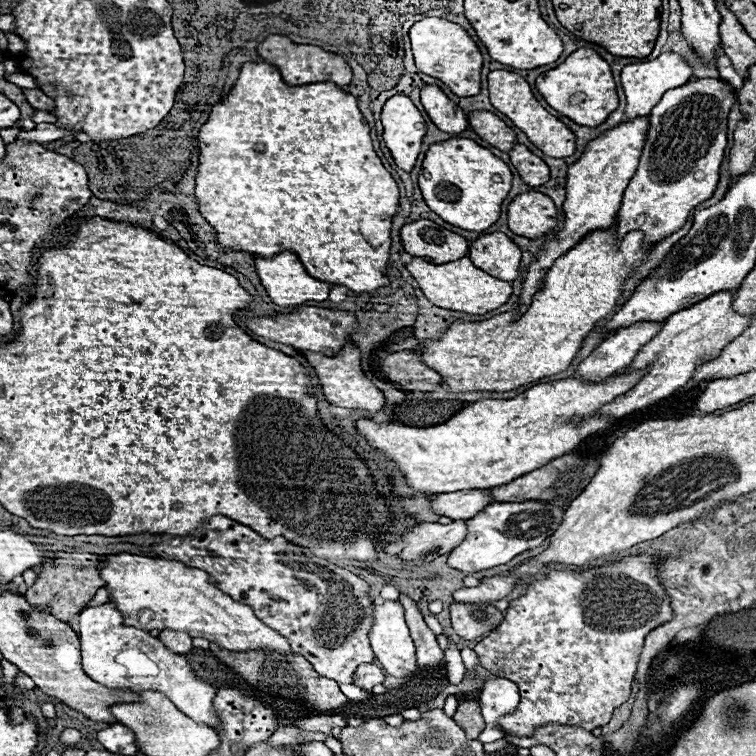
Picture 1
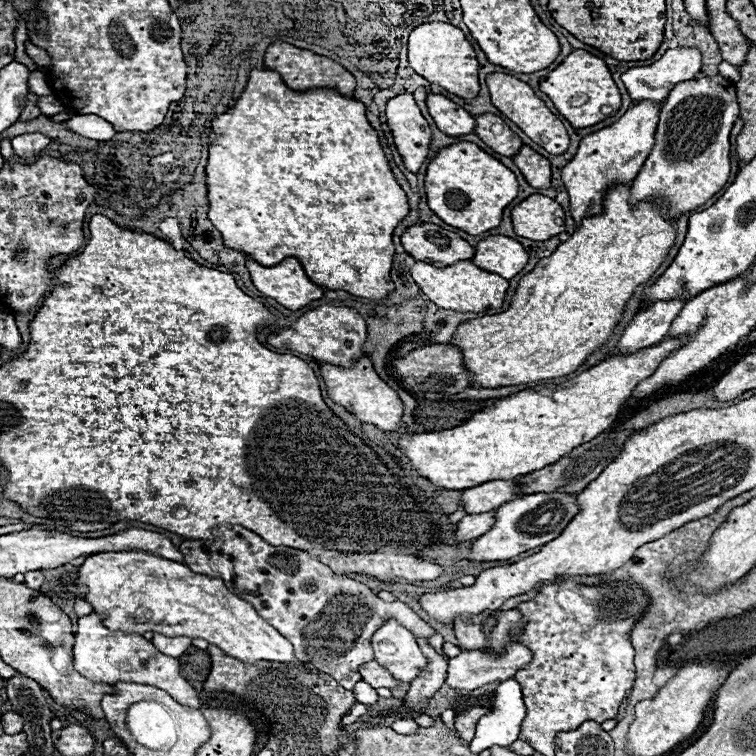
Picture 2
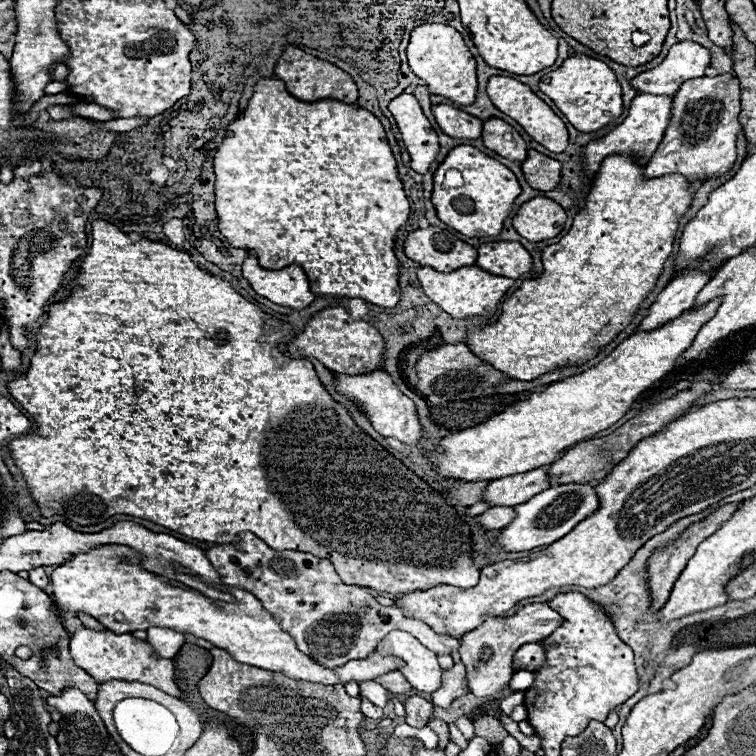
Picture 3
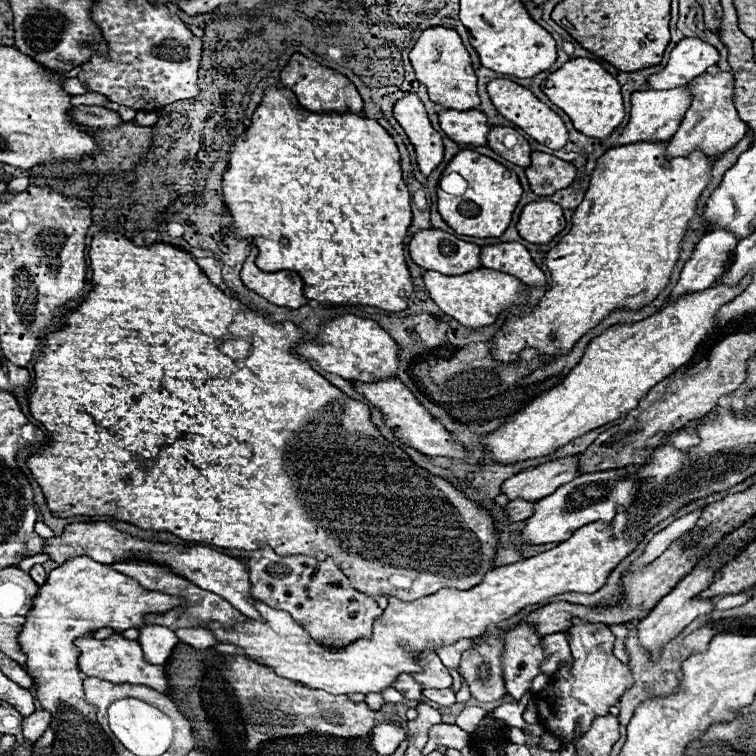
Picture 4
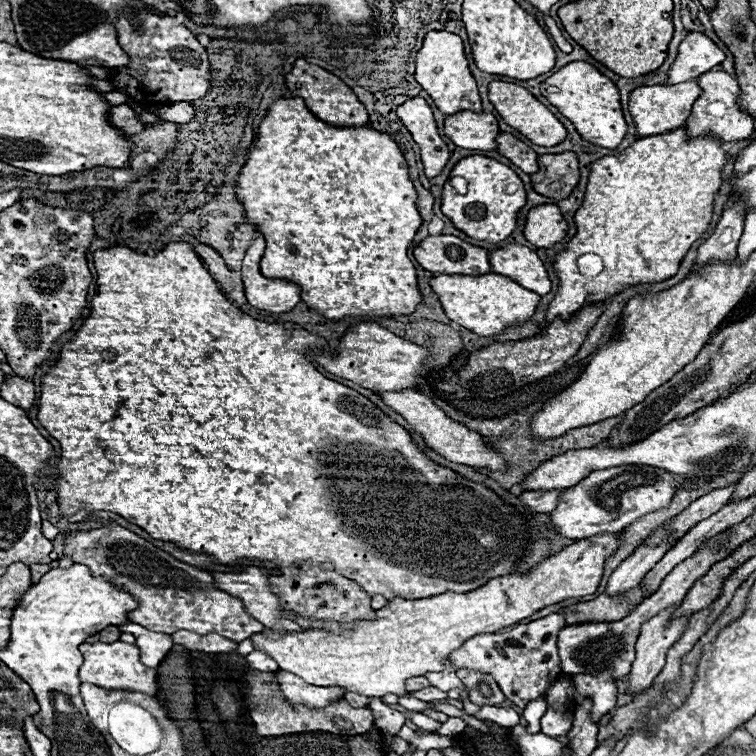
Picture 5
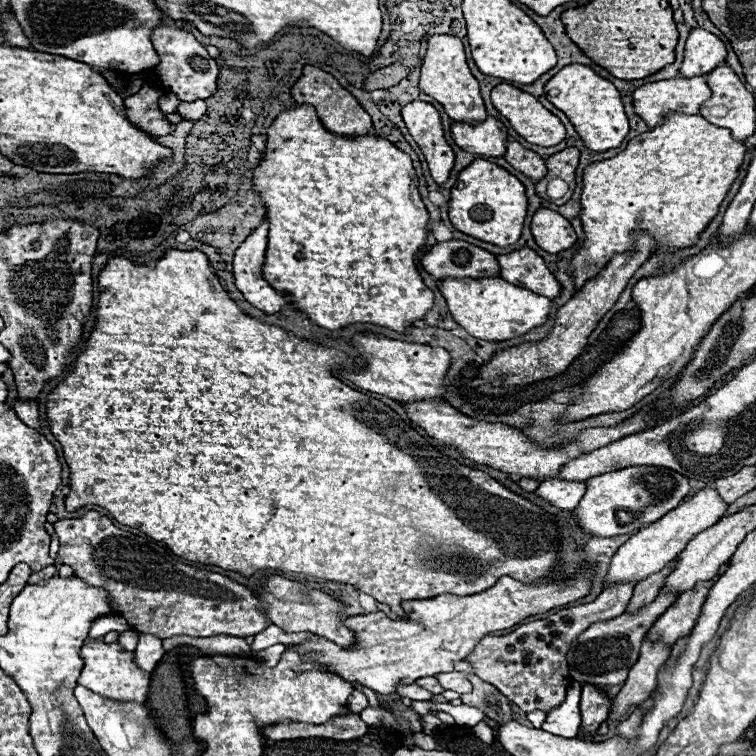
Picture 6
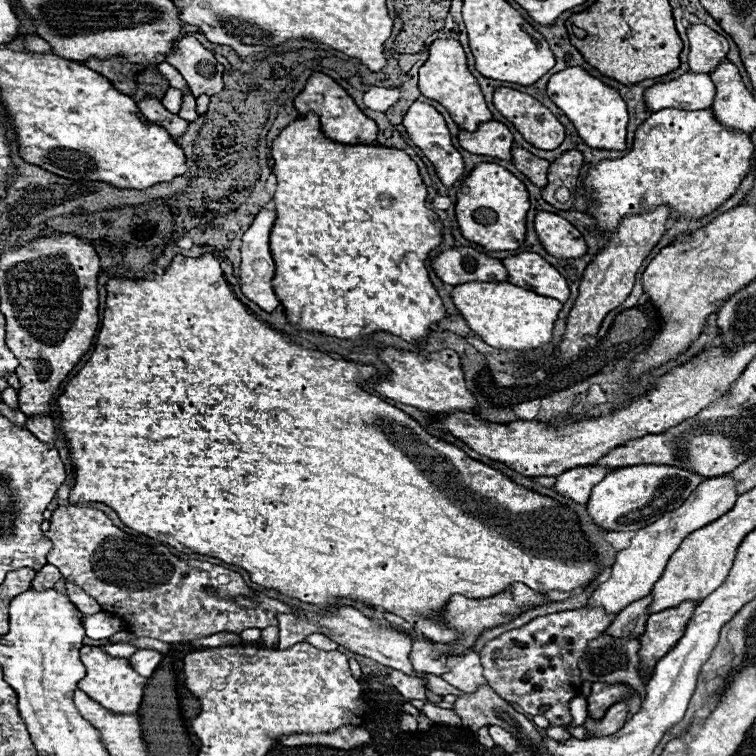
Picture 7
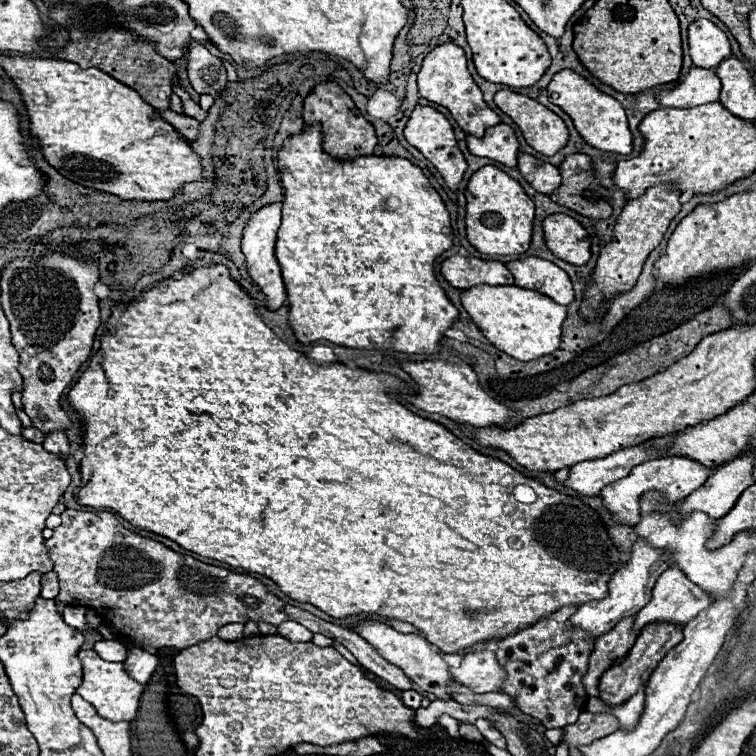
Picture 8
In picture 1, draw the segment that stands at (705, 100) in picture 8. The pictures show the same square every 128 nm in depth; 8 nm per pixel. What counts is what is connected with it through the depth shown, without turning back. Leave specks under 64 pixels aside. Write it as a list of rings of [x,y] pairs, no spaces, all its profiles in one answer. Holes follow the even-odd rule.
[[[636,118],[632,122],[618,124],[616,128],[604,132],[596,140],[592,140],[582,158],[568,168],[568,180],[566,180],[566,200],[564,200],[564,228],[556,234],[554,240],[546,240],[542,244],[542,252],[532,258],[528,266],[528,274],[522,284],[522,294],[518,300],[518,308],[526,310],[530,304],[530,298],[542,288],[542,280],[546,276],[546,268],[554,264],[556,258],[566,254],[570,248],[574,248],[584,236],[588,236],[594,230],[610,230],[616,224],[616,212],[620,208],[620,200],[624,196],[624,190],[630,182],[630,178],[636,172],[640,152],[644,148],[644,138],[648,130],[648,118]]]

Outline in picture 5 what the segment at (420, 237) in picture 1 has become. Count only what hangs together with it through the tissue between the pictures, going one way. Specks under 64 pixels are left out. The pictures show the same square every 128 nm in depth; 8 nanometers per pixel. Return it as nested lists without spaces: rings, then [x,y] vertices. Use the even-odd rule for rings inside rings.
[[[450,234],[424,238],[414,248],[414,258],[432,274],[480,276],[490,270],[488,252],[484,248],[472,246]]]

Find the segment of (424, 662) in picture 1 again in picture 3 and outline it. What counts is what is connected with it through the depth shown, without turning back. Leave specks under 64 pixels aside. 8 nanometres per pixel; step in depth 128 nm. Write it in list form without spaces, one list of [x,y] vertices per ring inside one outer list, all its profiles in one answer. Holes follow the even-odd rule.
[[[418,694],[416,696],[410,696],[404,702],[404,706],[406,706],[406,724],[416,726],[416,728],[426,726],[426,722],[432,716],[432,708],[434,708],[432,702],[428,702],[426,698],[422,698]]]

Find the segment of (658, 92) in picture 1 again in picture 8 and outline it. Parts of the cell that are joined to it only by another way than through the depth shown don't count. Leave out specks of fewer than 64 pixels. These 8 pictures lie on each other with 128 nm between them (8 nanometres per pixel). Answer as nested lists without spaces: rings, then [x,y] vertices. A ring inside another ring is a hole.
[[[706,18],[694,20],[688,26],[688,46],[696,68],[716,68],[730,56],[730,42],[726,34]]]

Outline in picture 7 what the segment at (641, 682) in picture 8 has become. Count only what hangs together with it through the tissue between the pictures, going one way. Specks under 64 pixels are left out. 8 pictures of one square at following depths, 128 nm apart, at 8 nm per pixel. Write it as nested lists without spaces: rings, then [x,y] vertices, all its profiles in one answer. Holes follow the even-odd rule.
[[[682,602],[676,608],[666,608],[666,612],[650,614],[646,632],[642,634],[640,642],[640,668],[652,670],[654,664],[678,644],[678,640],[684,636],[686,624],[692,618],[692,612],[696,608],[696,602]],[[600,682],[592,684],[592,692],[588,696],[588,716],[594,720],[600,720],[612,704],[634,696],[632,692],[634,690],[624,684],[612,684],[612,686],[600,684]]]

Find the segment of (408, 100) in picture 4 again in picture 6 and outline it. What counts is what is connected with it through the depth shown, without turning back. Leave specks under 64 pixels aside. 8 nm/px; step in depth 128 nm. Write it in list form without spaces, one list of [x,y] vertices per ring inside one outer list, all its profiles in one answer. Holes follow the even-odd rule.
[[[414,100],[402,108],[402,118],[416,144],[422,148],[432,178],[442,184],[454,166],[454,152],[444,140],[438,110],[422,100]]]

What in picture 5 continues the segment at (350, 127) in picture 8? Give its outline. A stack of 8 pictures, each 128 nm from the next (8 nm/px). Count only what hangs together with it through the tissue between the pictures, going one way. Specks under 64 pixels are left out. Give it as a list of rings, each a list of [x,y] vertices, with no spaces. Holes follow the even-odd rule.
[[[298,58],[294,62],[294,68],[290,70],[290,74],[286,74],[286,86],[292,92],[292,96],[300,96],[304,98],[308,110],[318,116],[320,120],[334,124],[334,126],[366,126],[368,124],[368,114],[366,108],[362,106],[362,102],[356,98],[356,94],[334,74],[326,72],[324,68],[310,64],[302,58]]]

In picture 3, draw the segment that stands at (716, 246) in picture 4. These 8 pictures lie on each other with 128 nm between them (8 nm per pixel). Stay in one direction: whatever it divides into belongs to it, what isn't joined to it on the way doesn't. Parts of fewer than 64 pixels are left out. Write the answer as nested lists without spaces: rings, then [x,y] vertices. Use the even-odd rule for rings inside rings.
[[[700,270],[682,272],[658,294],[656,302],[648,308],[648,314],[640,320],[636,332],[652,332],[680,316],[680,312],[688,310],[694,304],[696,294],[704,288],[708,280],[710,276]]]

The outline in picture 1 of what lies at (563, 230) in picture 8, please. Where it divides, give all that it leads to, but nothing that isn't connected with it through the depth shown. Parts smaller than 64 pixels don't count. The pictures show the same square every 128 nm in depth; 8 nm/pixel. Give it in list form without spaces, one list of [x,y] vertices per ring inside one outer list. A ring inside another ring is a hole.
[[[540,192],[518,194],[508,206],[508,228],[524,238],[538,238],[556,226],[556,206]]]

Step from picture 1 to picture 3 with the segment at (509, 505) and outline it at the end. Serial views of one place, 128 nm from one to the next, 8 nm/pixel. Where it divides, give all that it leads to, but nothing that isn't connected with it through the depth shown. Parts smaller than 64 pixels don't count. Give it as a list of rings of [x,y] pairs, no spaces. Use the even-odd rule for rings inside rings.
[[[566,484],[566,486],[552,486],[534,498],[530,498],[524,504],[514,506],[514,520],[504,526],[498,536],[496,544],[500,546],[500,552],[524,552],[538,546],[548,546],[560,536],[566,536],[574,524],[590,516],[598,510],[598,498],[590,484]]]

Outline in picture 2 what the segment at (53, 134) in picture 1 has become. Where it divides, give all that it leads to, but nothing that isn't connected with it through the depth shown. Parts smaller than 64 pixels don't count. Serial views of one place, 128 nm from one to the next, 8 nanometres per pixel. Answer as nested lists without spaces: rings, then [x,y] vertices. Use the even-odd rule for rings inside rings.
[[[84,114],[84,116],[72,116],[70,120],[66,120],[66,128],[80,134],[80,136],[86,136],[90,140],[110,140],[116,130],[112,128],[112,124],[108,124],[106,120],[102,120],[100,116],[94,116],[94,114]],[[40,132],[20,134],[20,136],[12,138],[12,148],[14,148],[14,152],[16,152],[20,158],[28,160],[28,162],[32,162],[34,156],[36,156],[38,152],[42,152],[46,146],[48,146],[48,138],[42,136]]]

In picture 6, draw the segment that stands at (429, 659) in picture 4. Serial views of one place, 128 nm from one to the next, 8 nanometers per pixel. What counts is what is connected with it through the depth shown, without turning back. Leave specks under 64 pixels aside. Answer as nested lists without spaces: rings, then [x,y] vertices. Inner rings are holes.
[[[460,662],[460,672],[458,670],[444,672],[444,674],[438,674],[436,680],[440,682],[440,686],[444,690],[454,690],[458,694],[468,694],[472,690],[472,684],[466,678],[468,674],[472,674],[472,666],[468,662]]]

